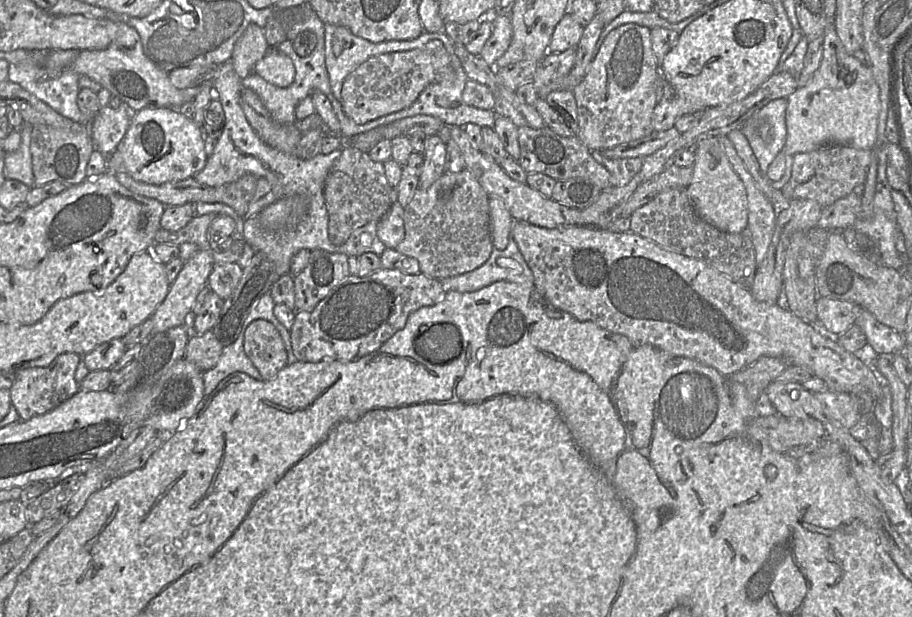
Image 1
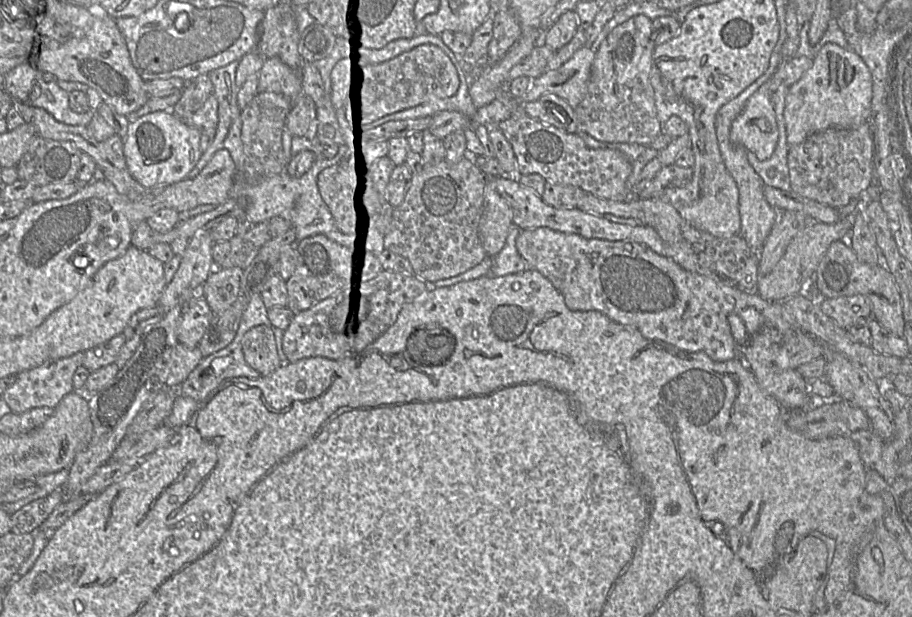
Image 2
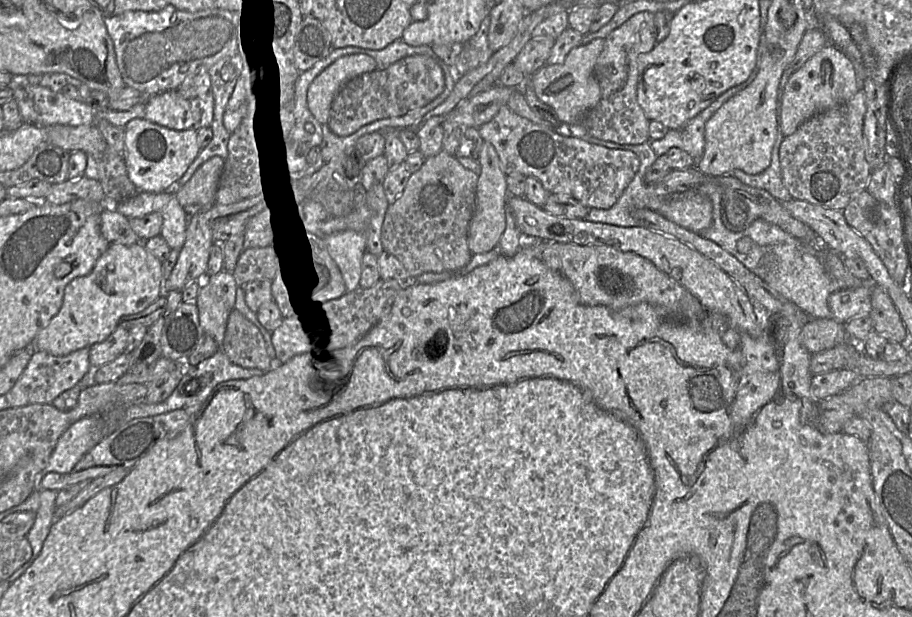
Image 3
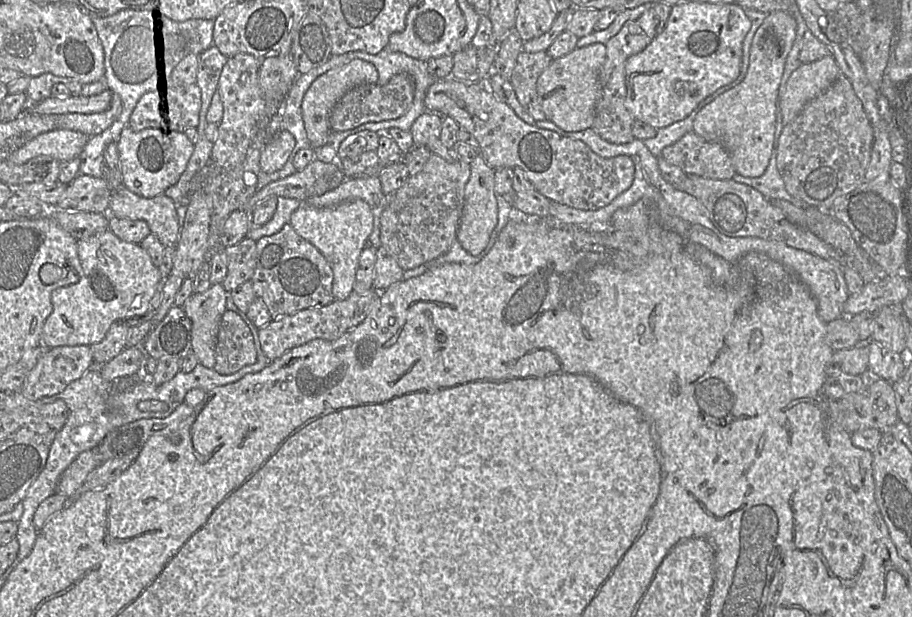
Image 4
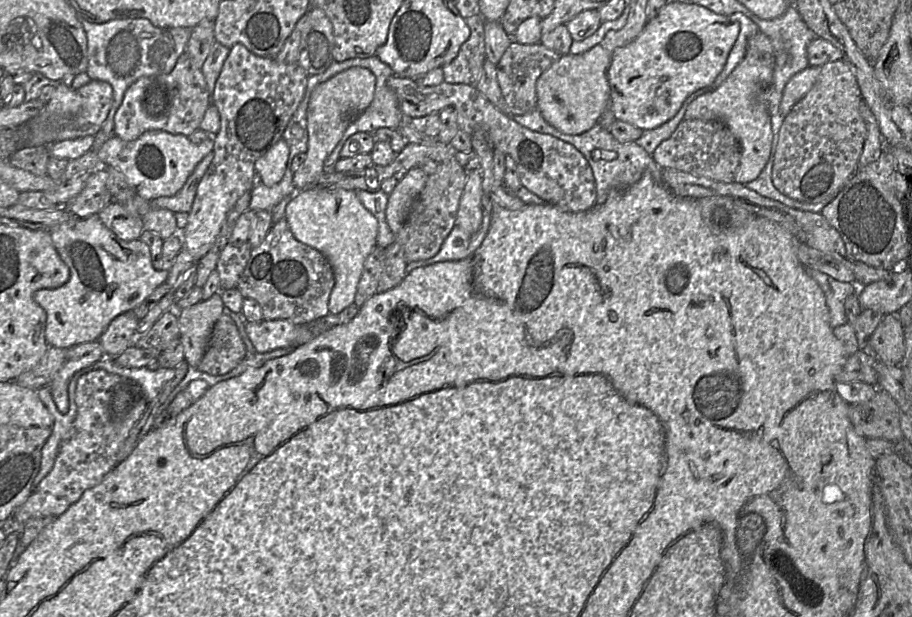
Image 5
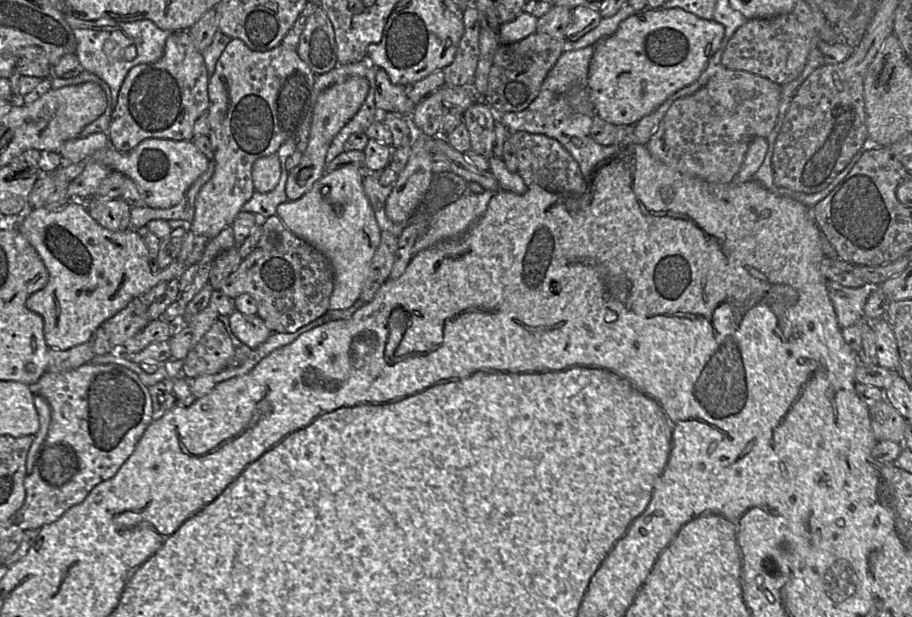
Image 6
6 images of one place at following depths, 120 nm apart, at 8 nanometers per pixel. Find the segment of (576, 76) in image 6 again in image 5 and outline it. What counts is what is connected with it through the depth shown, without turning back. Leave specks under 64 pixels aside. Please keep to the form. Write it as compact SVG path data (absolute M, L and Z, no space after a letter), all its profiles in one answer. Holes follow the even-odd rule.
M535 109L522 114L510 115L518 124L543 134L552 135L573 145L587 159L595 180L597 204L602 204L611 190L624 190L638 182L645 172L648 172L657 182L664 184L662 180L661 168L642 147L635 142L620 143L599 123L590 130L579 135L568 135L560 132L551 126L541 115L539 109Z

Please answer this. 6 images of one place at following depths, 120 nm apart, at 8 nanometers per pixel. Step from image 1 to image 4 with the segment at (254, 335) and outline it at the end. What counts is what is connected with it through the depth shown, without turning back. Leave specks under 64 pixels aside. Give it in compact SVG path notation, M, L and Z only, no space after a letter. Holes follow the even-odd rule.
M226 310L217 336L213 369L221 375L233 374L257 361L253 335L239 314Z

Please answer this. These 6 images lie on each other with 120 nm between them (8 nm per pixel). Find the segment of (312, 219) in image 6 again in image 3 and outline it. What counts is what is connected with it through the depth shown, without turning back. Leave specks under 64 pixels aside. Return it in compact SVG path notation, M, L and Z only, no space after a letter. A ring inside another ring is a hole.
M344 230L323 235L323 241L341 272L345 290L357 288L360 283L362 257L367 251L365 233Z

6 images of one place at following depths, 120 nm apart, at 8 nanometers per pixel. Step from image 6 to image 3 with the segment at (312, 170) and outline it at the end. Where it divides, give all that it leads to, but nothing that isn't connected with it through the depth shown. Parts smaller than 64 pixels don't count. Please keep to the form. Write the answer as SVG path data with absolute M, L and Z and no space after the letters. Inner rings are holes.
M352 54L337 59L310 84L307 92L309 110L322 125L327 124L332 102L344 85L376 69L376 61L366 54Z

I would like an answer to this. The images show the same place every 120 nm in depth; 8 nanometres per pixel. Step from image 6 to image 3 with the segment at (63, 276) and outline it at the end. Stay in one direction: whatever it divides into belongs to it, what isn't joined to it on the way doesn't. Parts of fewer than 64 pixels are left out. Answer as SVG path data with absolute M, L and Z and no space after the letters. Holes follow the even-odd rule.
M112 243L92 271L72 280L64 290L59 312L41 329L29 349L65 356L107 339L121 318L139 313L164 295L162 262L143 245Z

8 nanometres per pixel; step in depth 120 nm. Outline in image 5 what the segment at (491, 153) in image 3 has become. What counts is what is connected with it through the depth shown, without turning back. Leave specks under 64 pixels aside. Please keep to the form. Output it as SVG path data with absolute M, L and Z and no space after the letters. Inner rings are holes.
M480 168L468 171L457 210L455 225L459 225L463 231L470 235L475 234L482 224L483 179L484 174Z

